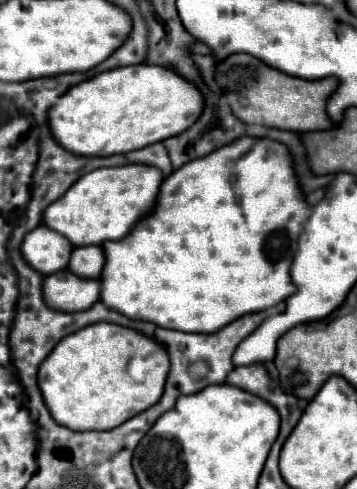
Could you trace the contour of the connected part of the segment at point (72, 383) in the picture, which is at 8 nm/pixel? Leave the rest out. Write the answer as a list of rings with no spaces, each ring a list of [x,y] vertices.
[[[96,323],[96,325],[84,327],[82,331],[66,335],[52,349],[48,359],[44,359],[44,363],[38,369],[38,387],[50,415],[62,427],[68,427],[70,431],[80,431],[80,433],[106,431],[122,425],[124,421],[148,409],[160,399],[164,391],[168,367],[170,367],[168,355],[162,345],[158,343],[154,345],[152,339],[126,327],[120,327],[114,323]]]

